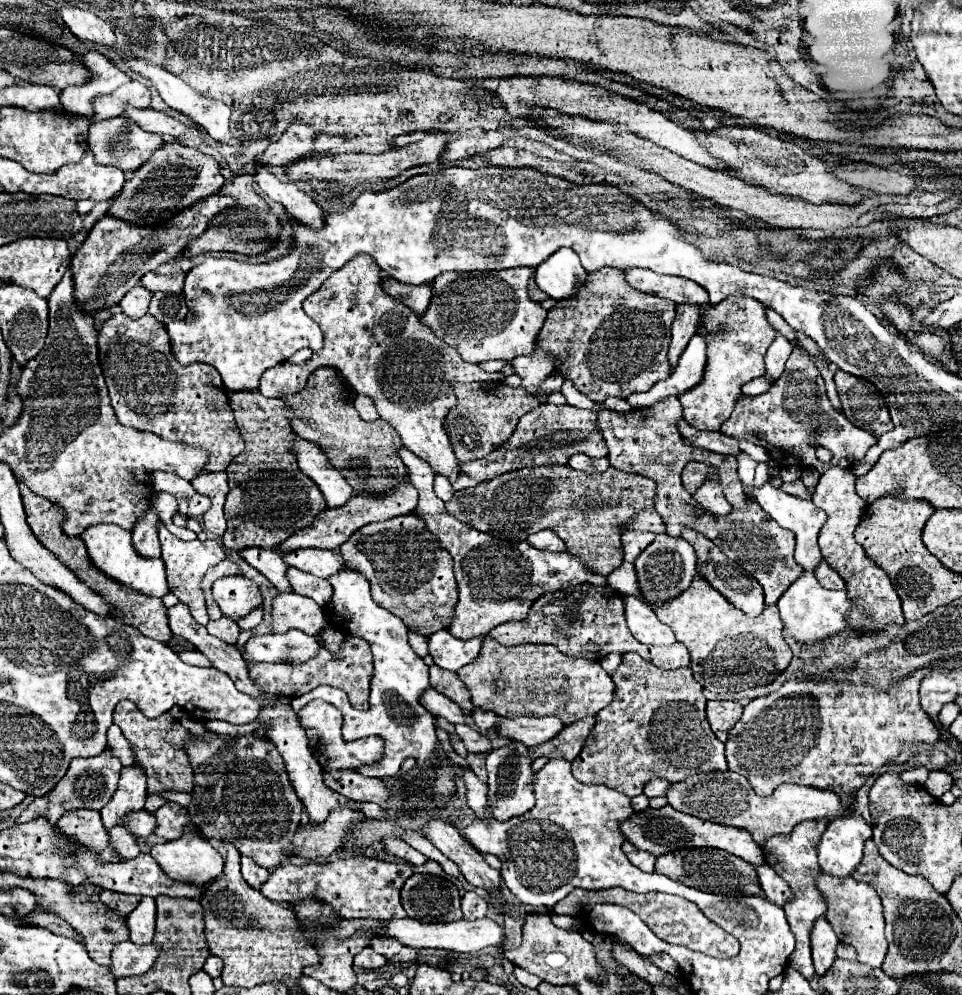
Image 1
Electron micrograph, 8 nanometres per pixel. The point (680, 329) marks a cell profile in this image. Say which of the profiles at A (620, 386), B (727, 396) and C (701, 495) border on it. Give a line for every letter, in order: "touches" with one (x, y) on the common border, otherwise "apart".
A: touches (670, 339)
B: touches (700, 320)
C: apart

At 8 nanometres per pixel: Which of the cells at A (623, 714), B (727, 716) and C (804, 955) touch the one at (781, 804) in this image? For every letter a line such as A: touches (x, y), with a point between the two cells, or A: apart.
A: touches (699, 772)
B: apart
C: touches (794, 826)

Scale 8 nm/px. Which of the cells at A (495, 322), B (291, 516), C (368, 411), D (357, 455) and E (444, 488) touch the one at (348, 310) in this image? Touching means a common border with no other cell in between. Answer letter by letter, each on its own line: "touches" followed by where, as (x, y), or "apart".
A: touches (445, 342)
B: touches (269, 397)
C: touches (372, 401)
D: touches (327, 366)
E: touches (444, 477)

